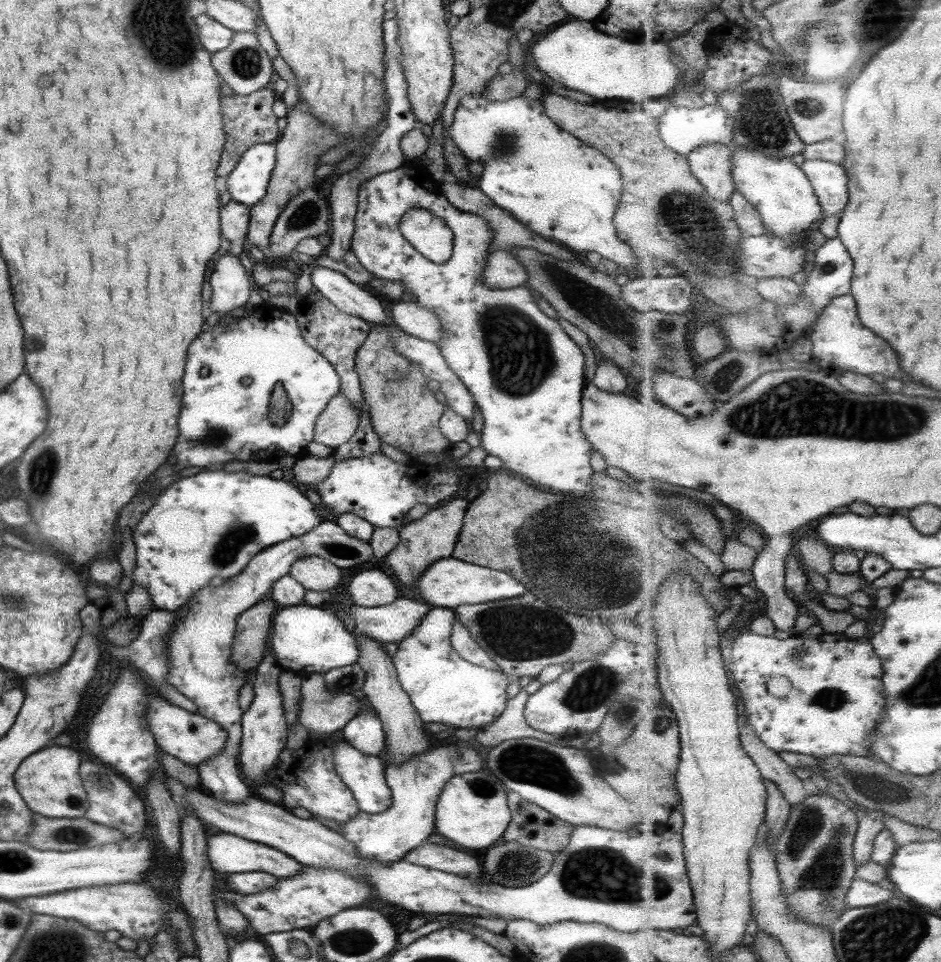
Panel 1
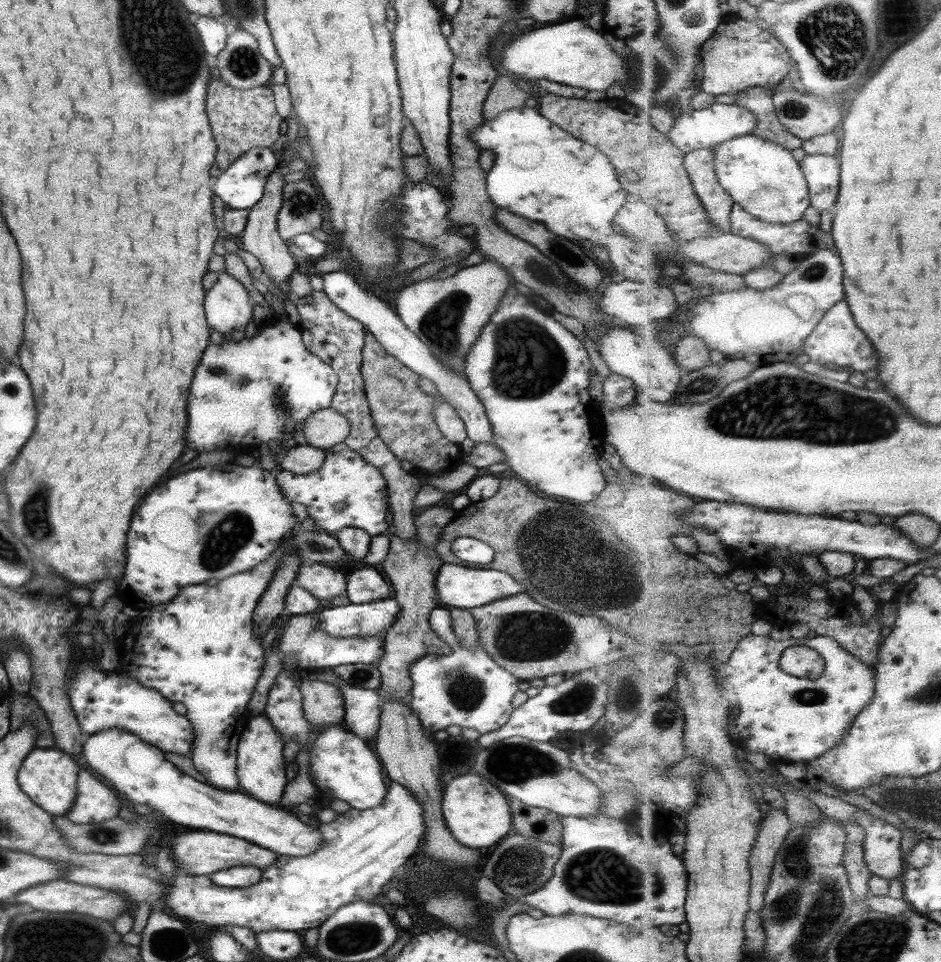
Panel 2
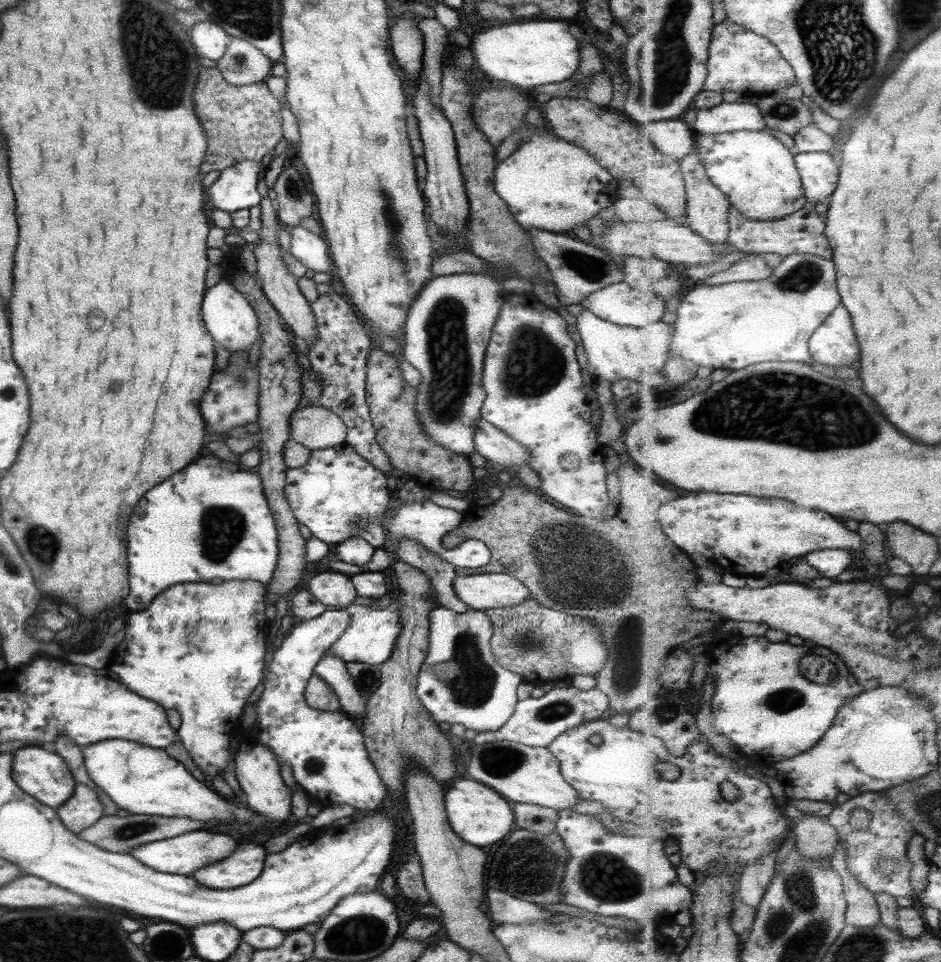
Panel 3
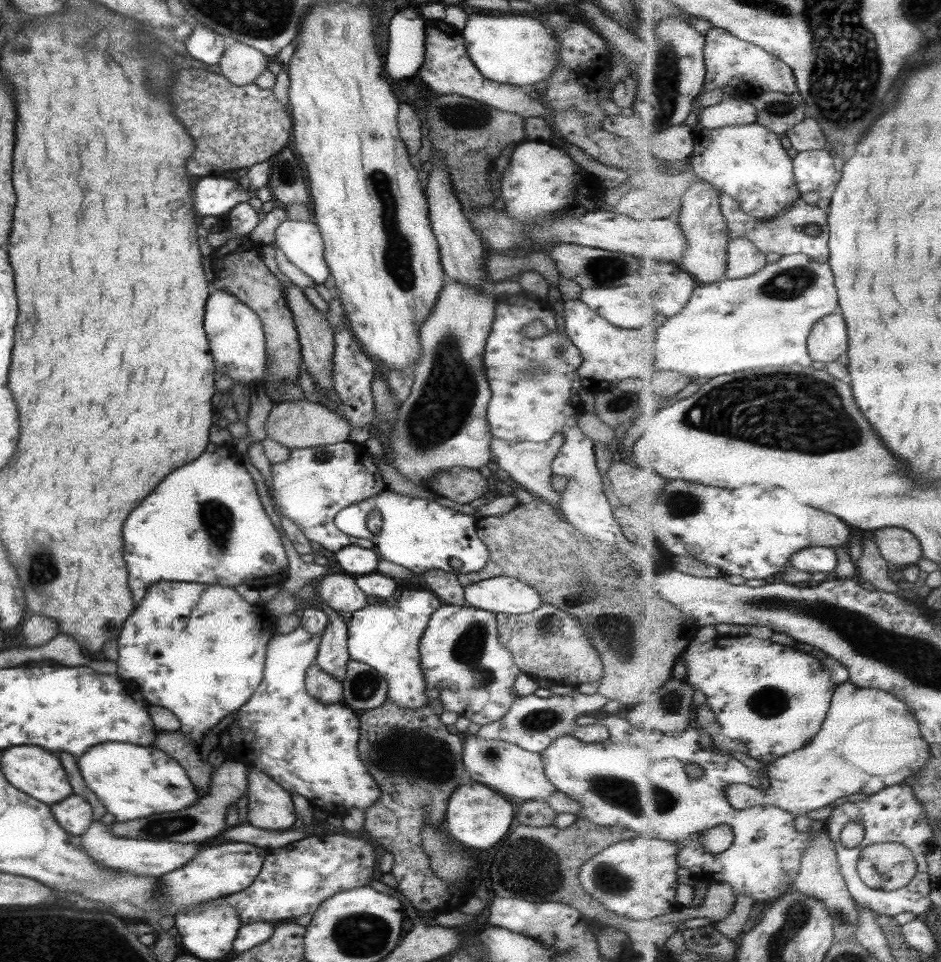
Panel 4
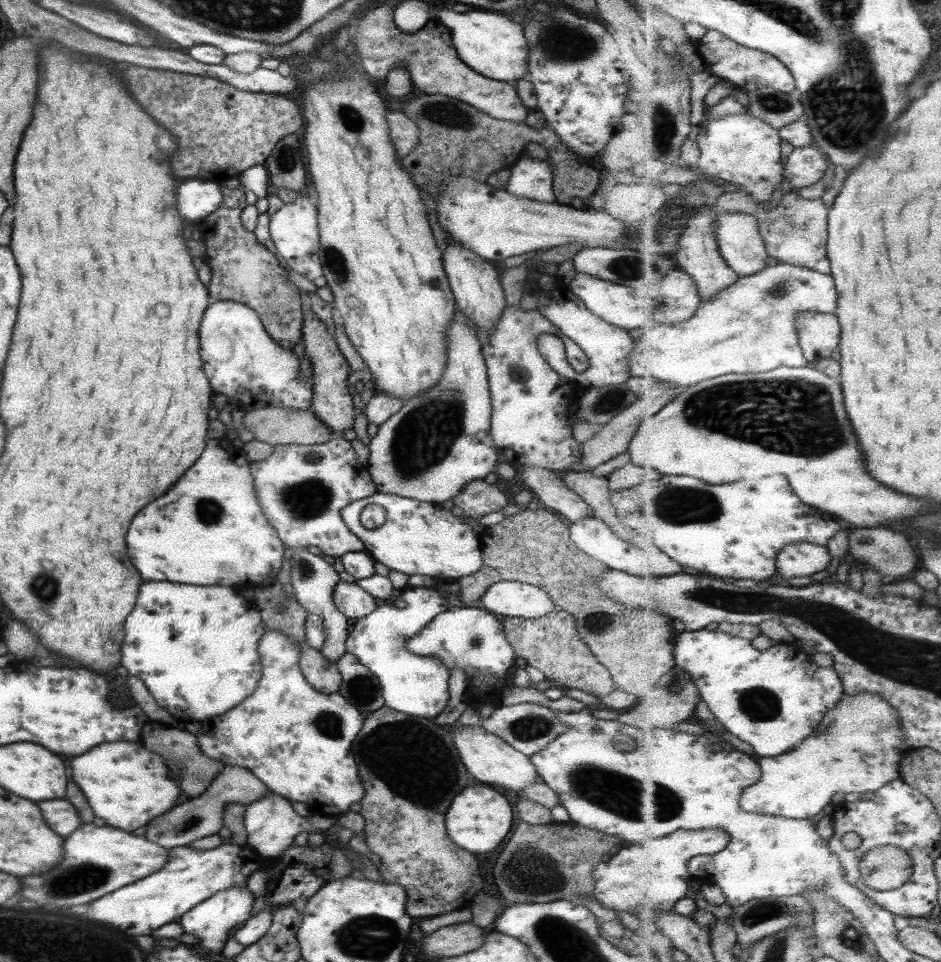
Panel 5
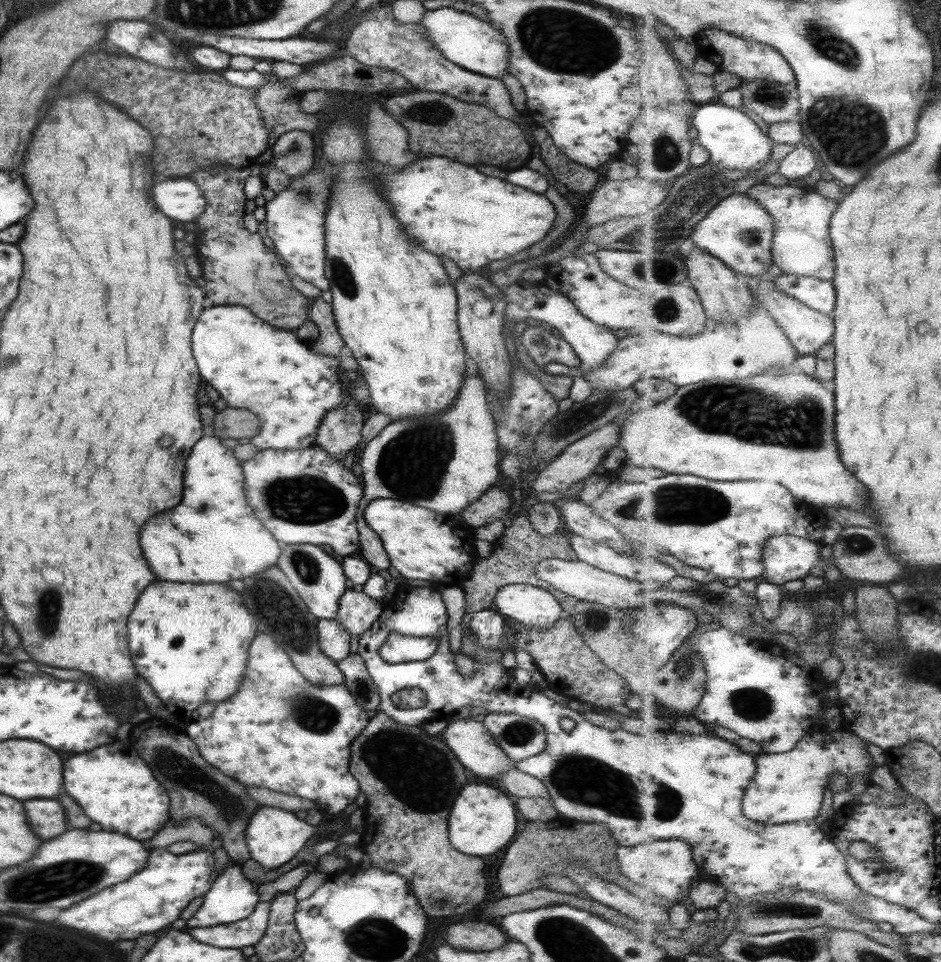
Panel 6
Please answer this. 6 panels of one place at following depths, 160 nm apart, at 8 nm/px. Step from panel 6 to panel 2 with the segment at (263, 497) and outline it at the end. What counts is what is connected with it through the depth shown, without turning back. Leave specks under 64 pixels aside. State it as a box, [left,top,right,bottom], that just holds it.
[274,443,391,538]

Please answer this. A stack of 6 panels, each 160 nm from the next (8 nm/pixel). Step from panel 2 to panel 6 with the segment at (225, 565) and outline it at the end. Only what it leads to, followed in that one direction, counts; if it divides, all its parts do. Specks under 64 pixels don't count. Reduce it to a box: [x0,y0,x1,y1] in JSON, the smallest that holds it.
[139,436,282,584]

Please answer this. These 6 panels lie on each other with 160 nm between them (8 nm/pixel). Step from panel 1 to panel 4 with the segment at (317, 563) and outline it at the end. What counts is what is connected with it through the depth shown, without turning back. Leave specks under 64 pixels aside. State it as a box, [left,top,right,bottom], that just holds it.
[316,572,366,612]

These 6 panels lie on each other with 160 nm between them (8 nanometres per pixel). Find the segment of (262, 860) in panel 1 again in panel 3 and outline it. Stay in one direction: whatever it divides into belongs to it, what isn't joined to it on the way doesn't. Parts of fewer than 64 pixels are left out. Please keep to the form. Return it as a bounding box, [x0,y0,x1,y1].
[125,830,241,876]

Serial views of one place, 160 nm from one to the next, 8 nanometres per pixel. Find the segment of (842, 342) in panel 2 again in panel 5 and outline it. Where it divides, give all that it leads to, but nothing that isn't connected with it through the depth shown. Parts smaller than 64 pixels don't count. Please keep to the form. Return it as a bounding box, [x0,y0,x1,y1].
[798,312,841,363]

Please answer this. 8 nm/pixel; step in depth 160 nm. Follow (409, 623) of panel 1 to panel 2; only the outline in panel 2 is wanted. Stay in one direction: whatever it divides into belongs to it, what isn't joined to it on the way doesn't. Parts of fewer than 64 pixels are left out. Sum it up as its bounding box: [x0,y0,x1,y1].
[318,599,400,638]

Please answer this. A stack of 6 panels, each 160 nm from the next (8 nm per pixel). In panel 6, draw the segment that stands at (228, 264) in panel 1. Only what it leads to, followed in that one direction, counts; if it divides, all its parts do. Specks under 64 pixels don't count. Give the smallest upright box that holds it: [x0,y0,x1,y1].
[191,306,370,450]

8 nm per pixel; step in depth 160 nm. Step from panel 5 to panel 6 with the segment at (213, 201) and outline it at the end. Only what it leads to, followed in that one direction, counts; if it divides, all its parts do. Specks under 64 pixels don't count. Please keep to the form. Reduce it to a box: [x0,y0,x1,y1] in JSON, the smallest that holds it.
[151,180,206,224]

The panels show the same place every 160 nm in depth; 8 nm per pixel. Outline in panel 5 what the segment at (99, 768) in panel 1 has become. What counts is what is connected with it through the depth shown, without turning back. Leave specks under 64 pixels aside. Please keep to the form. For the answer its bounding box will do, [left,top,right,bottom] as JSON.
[39,800,79,836]

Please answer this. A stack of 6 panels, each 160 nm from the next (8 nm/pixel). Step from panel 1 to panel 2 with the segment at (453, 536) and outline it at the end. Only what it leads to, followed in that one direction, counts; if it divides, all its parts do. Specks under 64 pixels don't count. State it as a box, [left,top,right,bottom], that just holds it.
[376,505,456,701]

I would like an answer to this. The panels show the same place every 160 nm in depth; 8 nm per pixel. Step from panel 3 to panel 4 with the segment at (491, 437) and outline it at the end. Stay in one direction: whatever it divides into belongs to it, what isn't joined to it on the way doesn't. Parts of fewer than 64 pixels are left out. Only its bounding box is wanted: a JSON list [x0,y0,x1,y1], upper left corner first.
[489,434,563,503]

